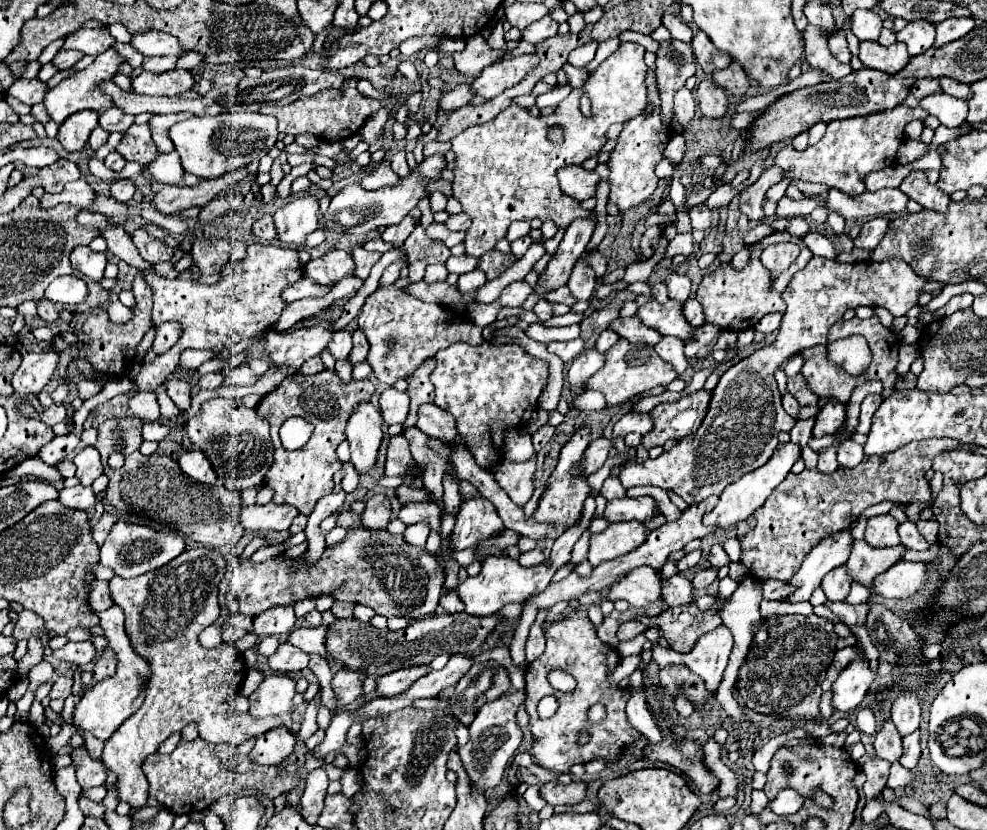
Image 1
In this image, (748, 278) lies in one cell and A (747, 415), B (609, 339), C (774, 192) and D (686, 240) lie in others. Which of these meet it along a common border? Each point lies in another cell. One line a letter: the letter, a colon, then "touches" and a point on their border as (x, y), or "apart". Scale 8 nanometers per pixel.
A: touches (789, 282)
B: apart
C: apart
D: apart

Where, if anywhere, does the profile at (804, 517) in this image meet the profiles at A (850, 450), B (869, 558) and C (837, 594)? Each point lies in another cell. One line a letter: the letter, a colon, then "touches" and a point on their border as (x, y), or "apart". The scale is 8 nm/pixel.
A: touches (854, 466)
B: apart
C: apart

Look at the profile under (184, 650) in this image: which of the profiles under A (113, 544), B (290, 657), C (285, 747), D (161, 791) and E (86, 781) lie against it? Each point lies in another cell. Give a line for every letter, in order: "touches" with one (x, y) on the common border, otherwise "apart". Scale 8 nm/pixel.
A: touches (150, 570)
B: apart
C: touches (268, 730)
D: touches (225, 742)
E: touches (104, 762)

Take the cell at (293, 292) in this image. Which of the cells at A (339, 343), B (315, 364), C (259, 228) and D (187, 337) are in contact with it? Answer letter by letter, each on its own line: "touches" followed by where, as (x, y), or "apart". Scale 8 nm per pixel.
A: apart
B: apart
C: apart
D: touches (289, 286)

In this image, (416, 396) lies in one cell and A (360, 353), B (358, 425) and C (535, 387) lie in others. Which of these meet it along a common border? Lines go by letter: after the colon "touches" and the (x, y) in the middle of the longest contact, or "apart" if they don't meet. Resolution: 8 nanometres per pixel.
A: apart
B: apart
C: touches (431, 381)

